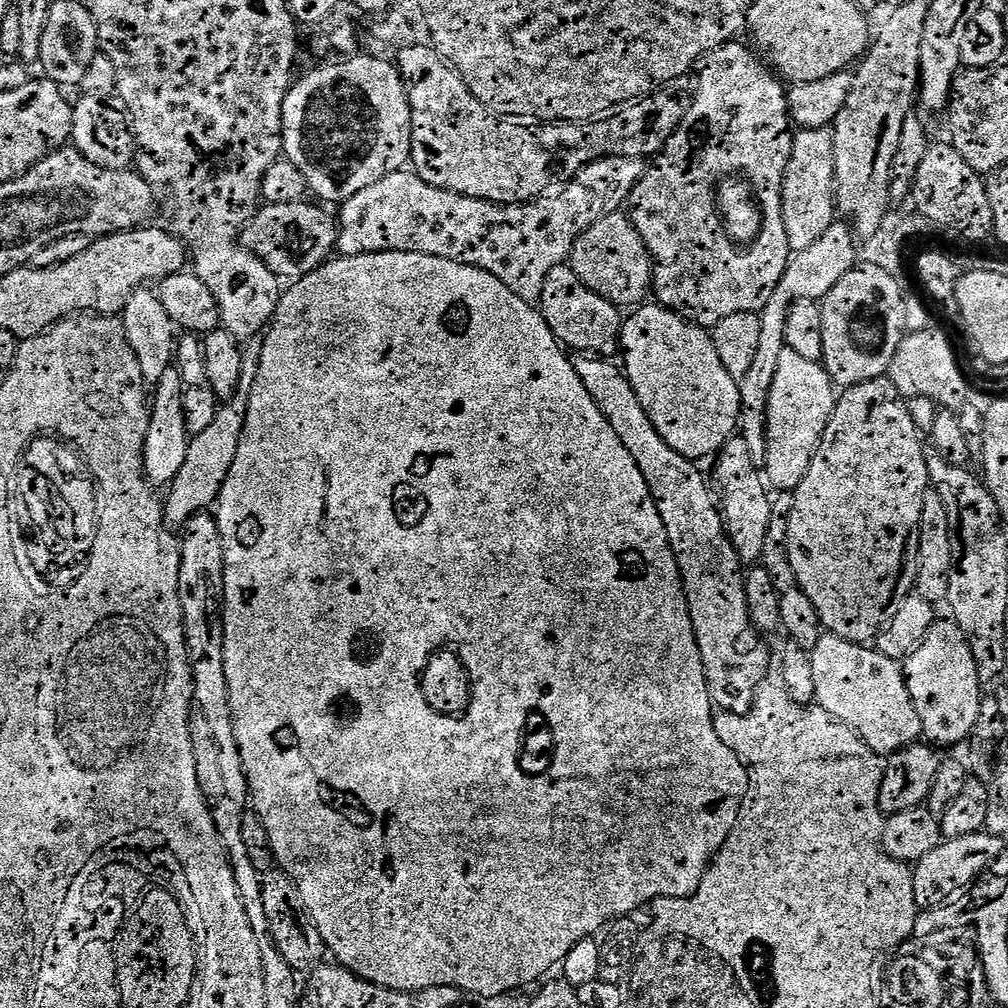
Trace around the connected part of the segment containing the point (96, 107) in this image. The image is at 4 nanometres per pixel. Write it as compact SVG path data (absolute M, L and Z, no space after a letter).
M81 95L72 109L71 143L77 152L90 162L103 168L123 172L133 167L138 151L136 133L132 130L132 115L128 113L126 102L118 95L86 96Z

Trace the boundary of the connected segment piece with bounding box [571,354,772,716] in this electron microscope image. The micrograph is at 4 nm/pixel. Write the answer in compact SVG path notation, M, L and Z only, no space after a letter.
M576 354L571 357L571 362L576 373L582 378L590 398L594 398L598 410L602 410L606 422L614 426L614 434L622 438L622 446L630 450L630 458L638 462L638 470L642 470L642 478L646 478L646 486L650 486L650 494L658 506L658 514L662 514L662 526L666 526L666 534L670 538L670 546L676 555L678 570L684 583L692 629L698 642L712 703L721 711L744 716L751 711L757 690L769 677L767 674L772 664L772 656L768 653L767 646L760 641L761 633L754 627L748 616L744 584L746 572L727 532L724 531L724 518L718 507L717 497L709 481L707 484L703 474L696 469L699 467L682 454L678 454L678 450L666 446L662 434L654 430L654 419L651 415L648 416L647 412L649 409L642 402L638 402L638 394L634 394L634 386L630 386L623 367L615 359L599 355Z

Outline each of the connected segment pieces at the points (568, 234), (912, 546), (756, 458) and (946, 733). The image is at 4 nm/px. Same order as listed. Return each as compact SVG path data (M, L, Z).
M607 156L590 166L586 166L555 194L539 196L527 204L495 204L478 198L466 198L450 190L442 190L422 182L415 171L401 170L386 174L374 186L358 190L354 198L339 205L338 212L338 252L340 256L361 256L371 252L417 252L434 258L446 258L450 262L469 264L475 268L494 274L518 298L529 302L539 301L546 274L554 266L565 263L572 255L576 239L613 210L620 210L628 203L634 186L646 171L641 158L618 158Z
M881 378L843 389L839 393L830 422L822 434L822 442L810 462L810 470L806 470L806 478L802 478L802 482L794 489L794 495L790 500L792 508L789 511L788 552L790 566L793 567L796 575L796 587L810 598L818 618L827 631L855 644L871 645L880 632L886 630L890 622L894 622L894 614L898 614L902 602L906 602L906 598L913 595L916 586L919 568L919 523L922 519L923 496L930 488L924 457L926 444L920 439L922 439L922 433L916 428L910 416L908 400L901 396L892 380Z
M842 220L833 221L826 234L810 246L810 250L795 253L788 261L782 279L776 284L774 294L767 300L760 313L761 332L758 351L752 367L739 381L740 386L740 435L749 447L750 458L756 467L763 467L768 445L768 408L770 388L778 370L779 355L787 347L785 342L786 322L789 310L799 301L817 303L830 292L854 267L860 258L858 240L851 225Z
M937 619L918 650L910 653L902 667L910 698L914 698L914 710L918 710L918 718L922 718L923 739L936 746L960 744L964 739L965 743L978 722L982 683L970 642L966 642L966 634L962 634L956 621Z

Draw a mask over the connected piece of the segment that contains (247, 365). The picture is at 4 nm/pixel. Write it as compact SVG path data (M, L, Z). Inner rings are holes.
M263 335L256 336L253 340L247 341L242 348L242 378L238 380L238 390L233 394L232 399L221 403L220 409L216 412L216 417L201 430L200 433L193 435L188 442L186 450L186 462L182 466L182 470L178 470L178 478L174 478L174 482L167 489L168 497L163 497L164 506L164 522L169 529L183 529L188 521L194 519L199 512L207 512L220 499L220 491L226 482L226 474L230 474L230 466L234 466L234 457L238 454L238 442L242 442L242 430L246 422L246 410L248 409L248 399L252 393L254 382L258 378L258 366L260 365L260 355L262 354L262 346L264 345Z

